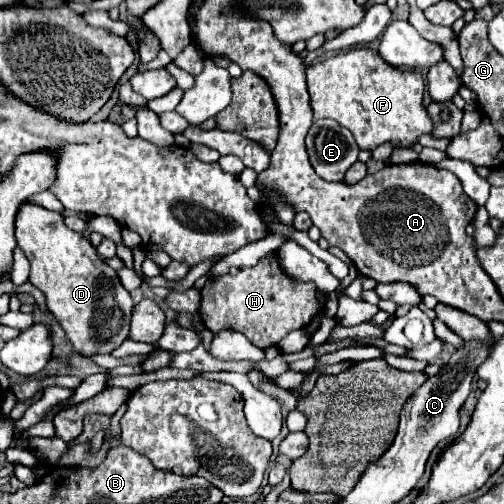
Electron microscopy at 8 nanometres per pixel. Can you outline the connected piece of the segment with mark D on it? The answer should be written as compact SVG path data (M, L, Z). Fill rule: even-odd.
M25 202L21 206L21 212L17 214L15 236L17 236L17 244L23 248L25 256L31 262L31 276L29 276L31 284L45 294L47 308L53 312L57 322L67 332L71 346L85 358L89 358L91 354L109 354L117 346L121 346L121 342L129 336L133 300L131 294L123 288L123 284L117 280L117 272L97 256L91 242L79 236L77 232L69 230L63 224L63 216L59 212L49 212L29 202Z

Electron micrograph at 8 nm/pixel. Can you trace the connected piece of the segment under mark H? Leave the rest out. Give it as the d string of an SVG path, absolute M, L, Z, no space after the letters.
M275 252L261 258L255 266L239 268L235 276L215 276L201 288L199 318L213 334L221 330L243 332L259 348L275 346L285 334L305 328L325 310L327 294L321 294L313 282L299 282L287 276Z

